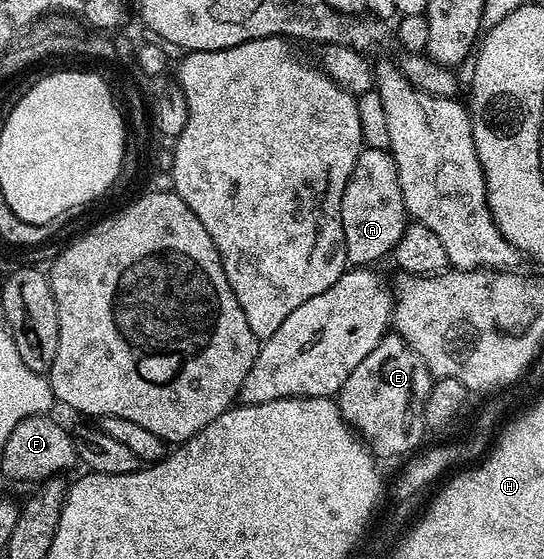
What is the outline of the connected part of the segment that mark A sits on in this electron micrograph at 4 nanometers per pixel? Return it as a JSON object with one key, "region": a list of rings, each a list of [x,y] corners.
{"region":[[[362,148],[359,159],[347,179],[341,204],[341,222],[345,240],[345,259],[353,267],[373,267],[392,254],[395,243],[403,235],[407,214],[403,191],[399,187],[399,171],[388,149]]]}

